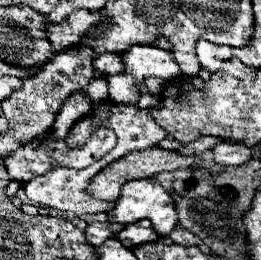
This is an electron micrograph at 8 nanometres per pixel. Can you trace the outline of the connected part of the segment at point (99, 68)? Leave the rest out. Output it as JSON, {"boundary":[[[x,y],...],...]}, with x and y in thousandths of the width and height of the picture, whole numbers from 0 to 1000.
{"boundary":[[[387,208],[387,215],[372,215],[356,231],[356,269],[364,269],[372,292],[379,285],[418,292],[418,285],[471,277],[479,269],[479,246],[471,246],[471,231],[448,208]]]}

